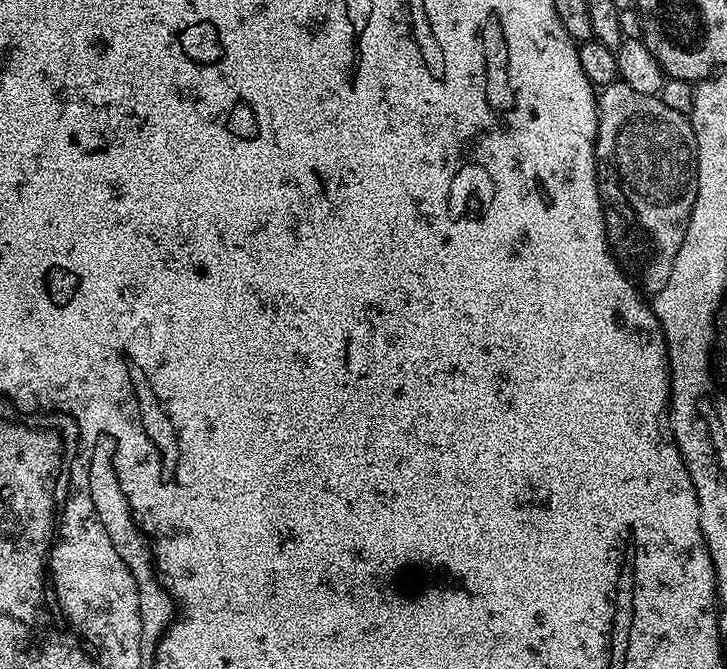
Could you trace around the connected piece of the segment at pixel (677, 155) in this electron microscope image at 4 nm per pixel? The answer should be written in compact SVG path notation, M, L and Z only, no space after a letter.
M621 80L599 89L596 102L596 181L600 191L600 205L604 208L604 225L608 243L623 271L645 293L655 294L670 282L674 258L686 238L692 207L696 201L696 135L688 116L670 110L659 96L638 94Z

